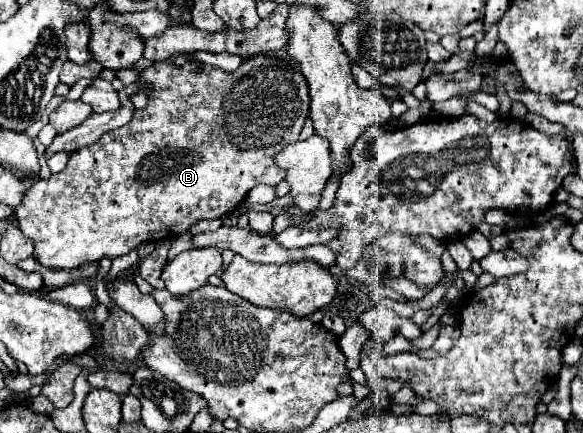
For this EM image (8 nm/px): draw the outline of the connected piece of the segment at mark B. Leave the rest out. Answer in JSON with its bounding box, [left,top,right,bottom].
[16,53,310,269]

